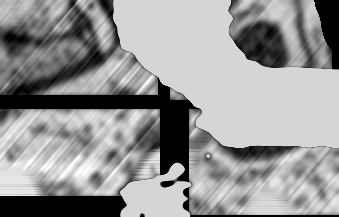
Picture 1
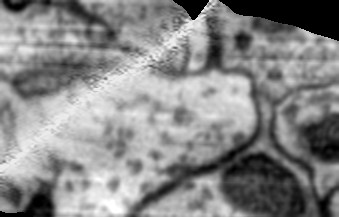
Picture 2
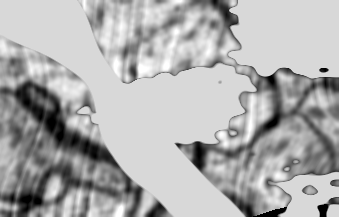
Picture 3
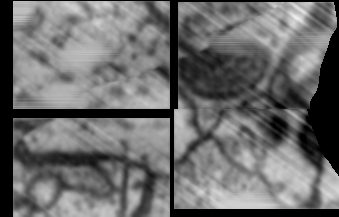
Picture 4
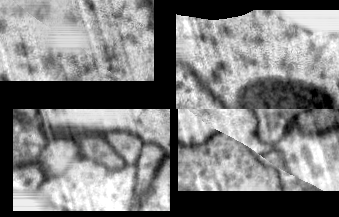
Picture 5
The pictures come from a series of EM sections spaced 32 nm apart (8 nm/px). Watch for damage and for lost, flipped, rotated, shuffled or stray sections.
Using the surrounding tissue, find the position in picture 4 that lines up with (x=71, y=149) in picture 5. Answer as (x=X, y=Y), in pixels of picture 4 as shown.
(x=58, y=179)

